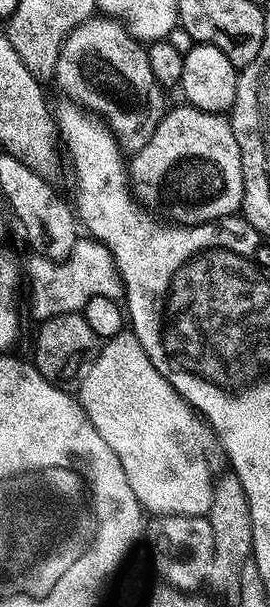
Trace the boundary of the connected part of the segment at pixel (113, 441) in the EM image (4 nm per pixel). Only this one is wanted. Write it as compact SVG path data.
M124 328L119 334L105 339L99 345L98 355L86 367L80 381L77 383L76 397L82 403L82 411L86 413L88 420L96 428L96 432L100 432L100 436L104 436L104 444L108 444L108 448L112 448L112 452L116 454L116 460L120 460L120 468L124 468L124 476L128 476L128 484L136 496L138 505L147 515L162 514L163 519L168 519L200 518L209 514L210 505L213 502L215 483L212 481L212 475L208 470L206 460L204 460L203 445L201 443L206 423L199 417L193 406L189 406L187 402L179 397L178 393L168 384L166 377L160 372L156 372L156 368L152 368L152 360L148 360L144 348L140 348L140 340L136 340L133 330Z

